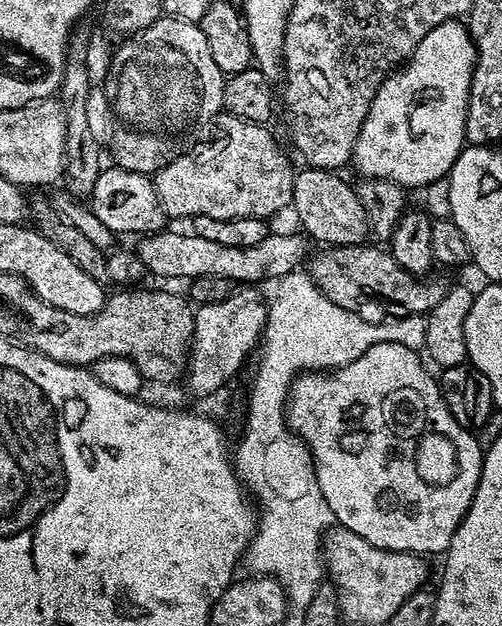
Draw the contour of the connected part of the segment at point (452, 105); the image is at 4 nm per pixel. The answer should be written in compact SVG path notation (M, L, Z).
M449 19L446 23L435 25L435 29L431 29L431 33L423 37L423 41L419 41L404 64L398 66L379 85L371 101L371 109L367 109L363 129L359 129L359 137L355 141L351 163L352 166L357 166L357 175L383 178L404 189L424 189L430 183L446 178L467 143L465 118L473 67L476 64L477 49L473 46L473 39L464 22Z

